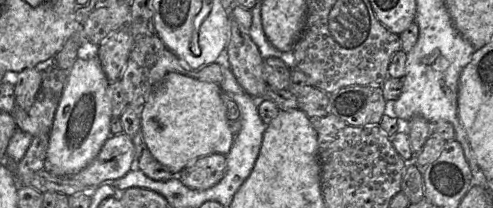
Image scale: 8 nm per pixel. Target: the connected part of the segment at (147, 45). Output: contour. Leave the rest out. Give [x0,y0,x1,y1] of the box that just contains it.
[120,34,223,107]

